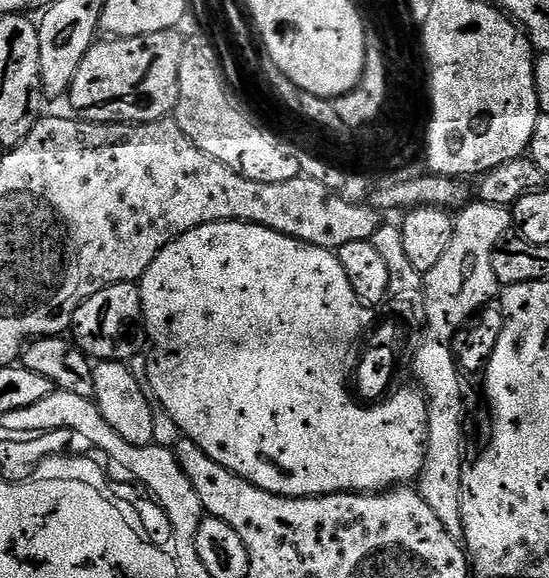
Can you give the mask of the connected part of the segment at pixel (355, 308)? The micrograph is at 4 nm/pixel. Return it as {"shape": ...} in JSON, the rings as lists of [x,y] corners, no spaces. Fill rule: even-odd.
{"shape":[[[213,222],[197,226],[184,236],[174,239],[152,260],[148,272],[140,279],[142,292],[142,321],[146,323],[149,345],[154,345],[152,365],[149,367],[151,386],[160,404],[176,422],[181,433],[193,442],[216,464],[239,474],[244,480],[264,488],[264,492],[279,494],[285,498],[318,498],[321,494],[344,494],[347,492],[377,492],[395,486],[410,484],[417,479],[424,464],[426,451],[426,396],[421,389],[408,388],[397,398],[378,402],[377,405],[356,404],[350,391],[343,389],[343,377],[352,360],[352,344],[360,332],[372,321],[371,307],[364,305],[352,292],[344,268],[340,268],[337,253],[310,246],[263,226],[251,222]]]}

